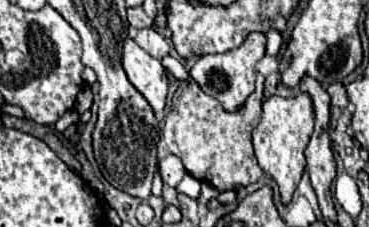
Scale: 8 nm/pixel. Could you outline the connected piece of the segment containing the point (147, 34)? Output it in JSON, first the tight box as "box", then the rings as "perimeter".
{"box":[133,28,171,60],"perimeter":[[[153,28],[137,30],[137,32],[133,34],[133,40],[135,40],[145,52],[149,52],[149,54],[151,54],[153,58],[157,58],[157,60],[165,58],[165,56],[169,54],[169,50],[171,50],[169,42],[167,42],[161,34],[157,34]]]}

